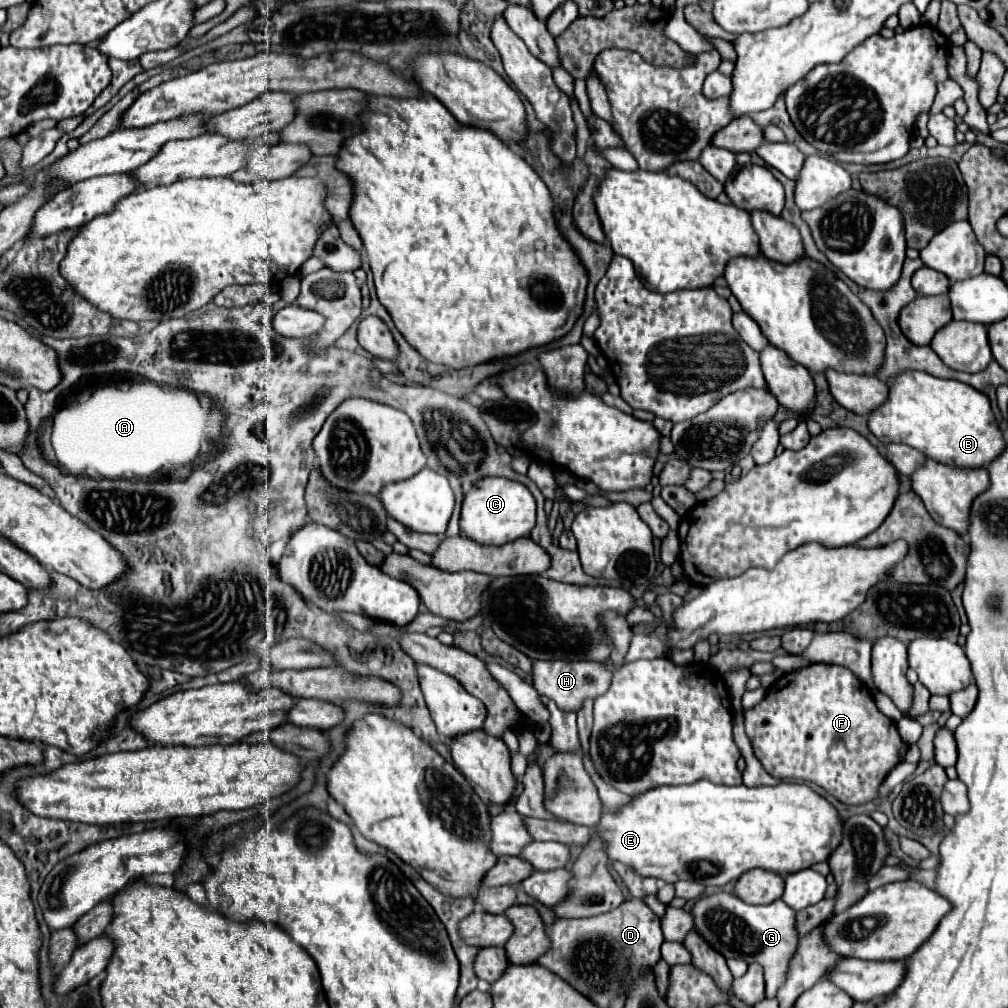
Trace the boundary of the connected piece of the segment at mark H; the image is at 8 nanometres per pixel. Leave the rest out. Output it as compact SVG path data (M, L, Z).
M534 661L532 663L532 685L534 689L556 701L564 711L578 711L586 697L598 697L608 691L612 673L606 665L596 661Z

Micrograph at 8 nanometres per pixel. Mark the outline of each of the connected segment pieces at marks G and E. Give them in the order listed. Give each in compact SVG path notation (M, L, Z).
M718 891L700 897L692 907L696 933L726 959L760 963L766 971L766 997L772 999L786 979L788 961L792 959L798 939L794 931L794 911L782 901L770 905L748 905L738 895Z
M702 779L692 785L662 785L632 797L620 811L604 811L600 823L594 827L594 835L602 841L610 861L620 861L642 877L654 877L664 883L700 881L702 885L722 887L754 867L786 875L826 861L840 843L842 823L836 809L806 785L778 783L774 787L730 787Z

